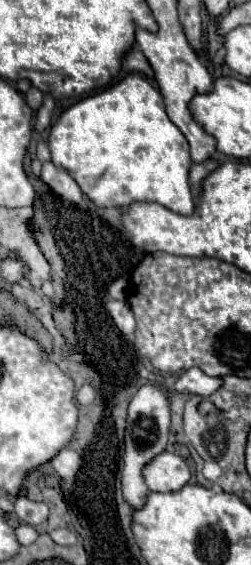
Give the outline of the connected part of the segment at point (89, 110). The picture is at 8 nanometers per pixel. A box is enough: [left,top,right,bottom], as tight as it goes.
[48,73,194,215]

